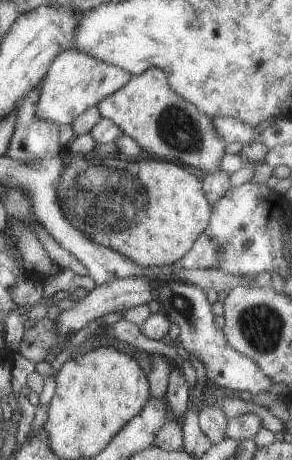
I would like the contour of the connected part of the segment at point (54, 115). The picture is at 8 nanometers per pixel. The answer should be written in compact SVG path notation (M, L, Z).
M69 48L52 60L41 81L37 99L37 118L40 121L53 121L58 125L71 124L88 108L98 107L104 98L110 97L110 94L125 86L131 76L116 66L105 64Z

